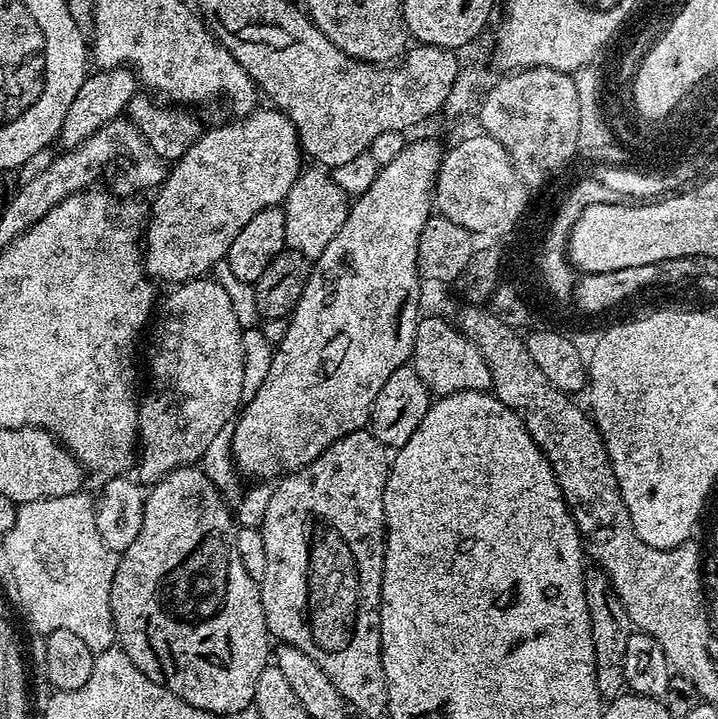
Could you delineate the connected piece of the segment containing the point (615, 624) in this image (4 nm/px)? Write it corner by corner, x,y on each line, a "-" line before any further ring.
592,566
585,571
584,593
586,610
590,610
590,634
594,639
596,688
603,699
609,700
621,695
625,689
622,662
625,658
627,639
634,629
626,614
626,606
622,606
622,598
618,598
603,568

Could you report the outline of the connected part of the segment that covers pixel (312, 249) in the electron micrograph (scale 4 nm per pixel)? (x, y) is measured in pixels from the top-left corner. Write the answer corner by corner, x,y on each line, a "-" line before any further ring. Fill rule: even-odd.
308,167
301,171
282,207
286,218
287,247
303,256
315,258
326,250
326,246
330,246
330,238
342,230
342,222
346,222
348,217
350,196
323,167

